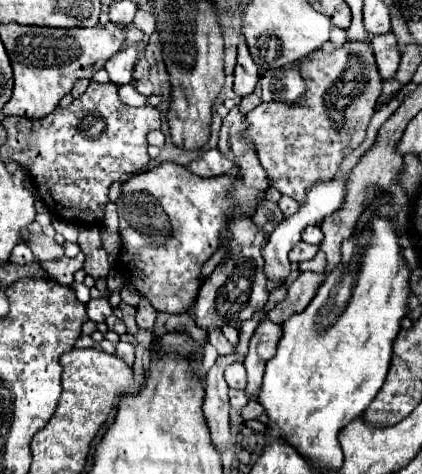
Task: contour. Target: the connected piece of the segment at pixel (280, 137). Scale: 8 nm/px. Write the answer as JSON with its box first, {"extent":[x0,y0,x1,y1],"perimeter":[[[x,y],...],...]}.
{"extent":[243,40,381,202],"perimeter":[[[369,40],[367,44],[345,42],[341,48],[327,42],[311,60],[299,64],[299,72],[307,80],[303,102],[263,102],[245,116],[249,126],[243,132],[243,138],[255,146],[257,158],[271,180],[271,188],[297,202],[303,200],[303,192],[307,192],[315,180],[333,176],[341,160],[365,140],[369,118],[381,94],[381,76],[375,68]]]}

